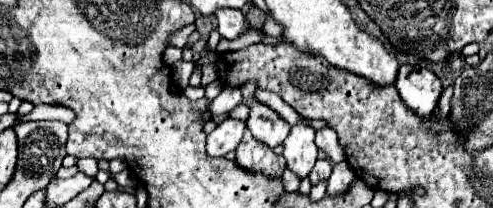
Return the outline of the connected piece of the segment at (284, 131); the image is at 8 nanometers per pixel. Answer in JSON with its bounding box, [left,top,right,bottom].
[245,99,291,147]

